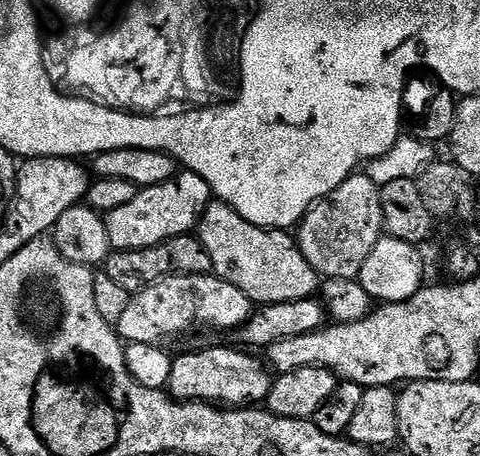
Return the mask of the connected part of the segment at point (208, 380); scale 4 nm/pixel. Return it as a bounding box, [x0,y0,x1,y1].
[167,345,272,409]

